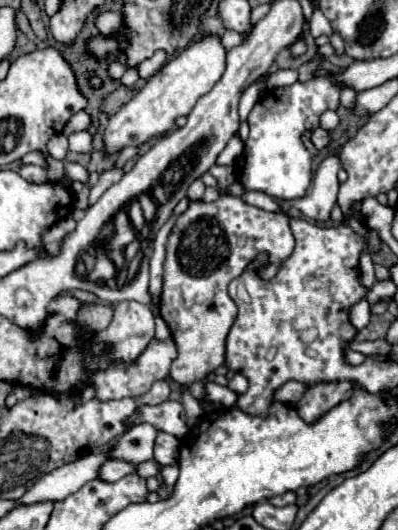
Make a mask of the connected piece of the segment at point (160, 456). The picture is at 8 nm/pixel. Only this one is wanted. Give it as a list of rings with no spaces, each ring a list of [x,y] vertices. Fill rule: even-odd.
[[[159,432],[157,440],[155,440],[155,460],[161,466],[177,464],[177,448],[179,448],[179,440],[175,436]]]

